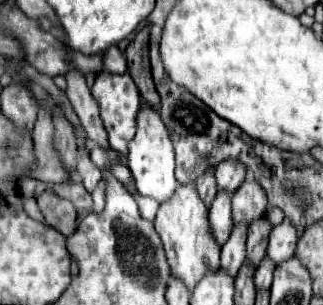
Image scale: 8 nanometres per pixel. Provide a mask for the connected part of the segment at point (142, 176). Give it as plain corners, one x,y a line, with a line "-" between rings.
143,107
137,119
137,135
129,147
129,169
133,173
136,188
143,197
155,199
159,205
173,199
179,183
175,179
175,159
173,159
173,145
169,133
159,117
157,111
151,107

